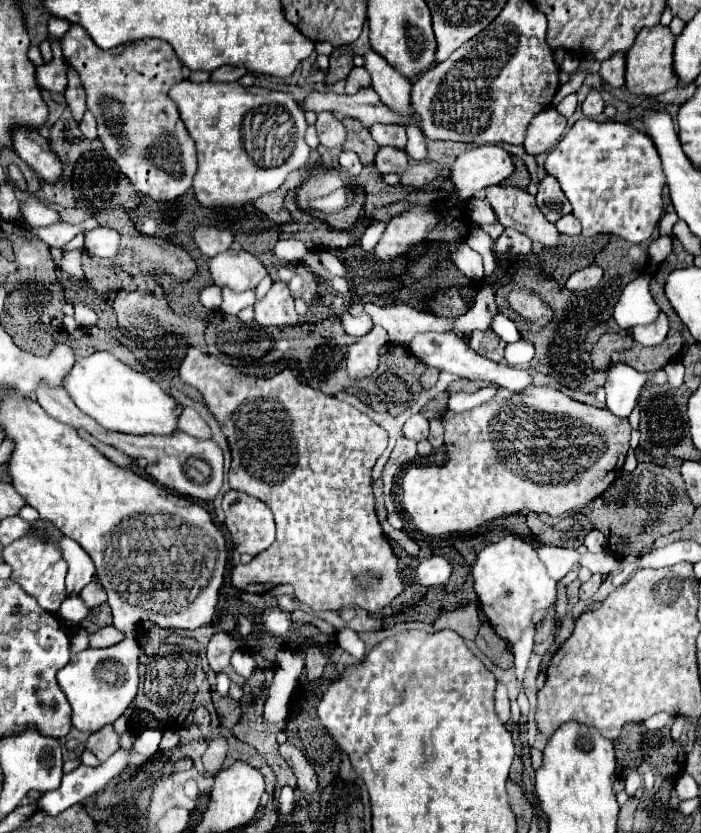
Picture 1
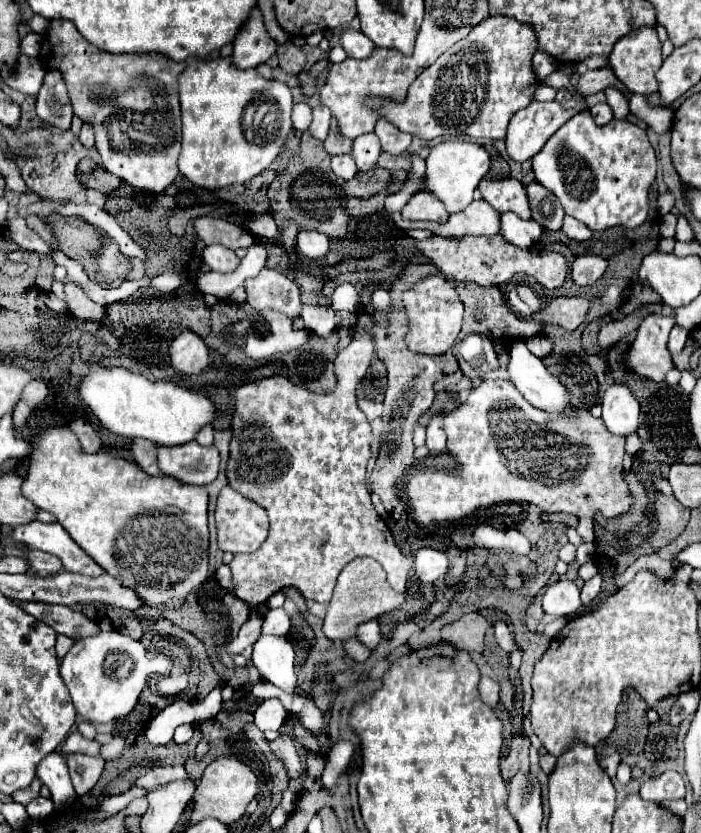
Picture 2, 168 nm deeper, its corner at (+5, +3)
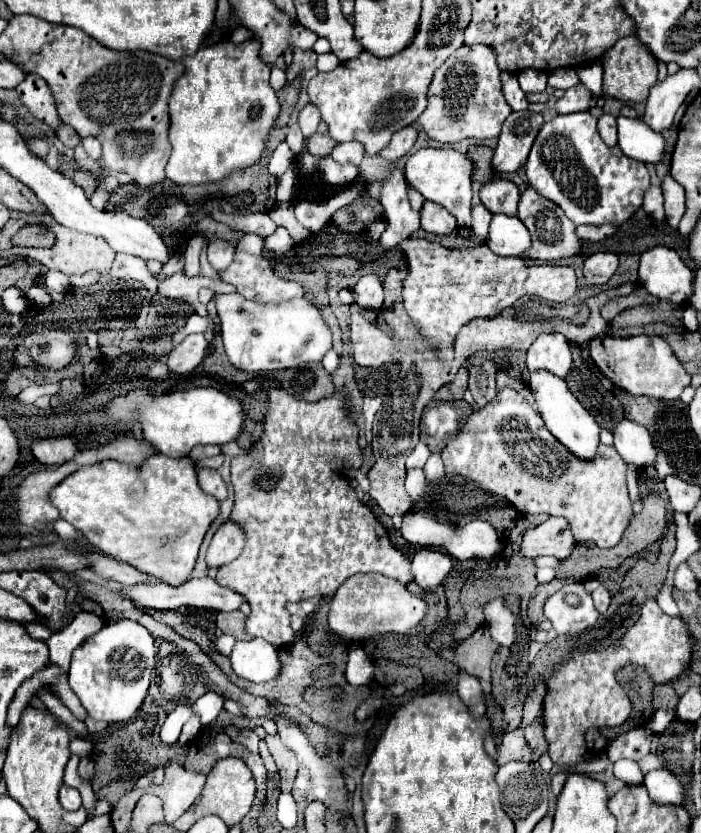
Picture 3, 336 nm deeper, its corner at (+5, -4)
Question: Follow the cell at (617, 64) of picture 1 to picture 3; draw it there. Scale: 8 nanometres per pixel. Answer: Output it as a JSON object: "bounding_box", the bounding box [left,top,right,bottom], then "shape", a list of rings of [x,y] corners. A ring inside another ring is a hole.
{"bounding_box":[554,84,592,114],"shape":[[[578,84],[578,86],[566,90],[560,100],[556,100],[554,110],[556,110],[558,114],[582,112],[582,110],[588,110],[588,108],[590,108],[590,102],[592,102],[590,90],[588,90],[584,84]]]}

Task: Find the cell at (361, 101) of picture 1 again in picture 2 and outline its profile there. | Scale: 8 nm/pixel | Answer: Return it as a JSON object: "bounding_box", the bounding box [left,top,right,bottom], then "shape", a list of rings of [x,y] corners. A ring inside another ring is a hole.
{"bounding_box":[364,15,542,139],"shape":[[[504,15],[488,17],[478,23],[464,39],[452,45],[444,55],[440,55],[436,63],[424,69],[410,85],[404,101],[394,101],[390,97],[364,97],[364,107],[372,109],[378,117],[420,139],[456,135],[504,139],[512,115],[528,107],[534,101],[534,91],[542,85],[532,69],[532,57],[538,51],[536,45],[536,33],[530,23],[522,23]]]}

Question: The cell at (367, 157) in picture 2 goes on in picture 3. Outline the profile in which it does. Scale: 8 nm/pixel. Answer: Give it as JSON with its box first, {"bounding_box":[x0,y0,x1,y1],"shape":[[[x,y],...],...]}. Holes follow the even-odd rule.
{"bounding_box":[330,144,364,164],"shape":[[[336,144],[334,150],[330,152],[330,156],[340,162],[340,164],[348,164],[348,162],[354,162],[354,164],[360,164],[362,158],[364,158],[364,150],[358,146],[358,144]]]}

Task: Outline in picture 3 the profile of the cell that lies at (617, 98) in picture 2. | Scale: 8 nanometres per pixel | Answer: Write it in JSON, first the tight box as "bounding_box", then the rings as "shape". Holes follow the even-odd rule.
{"bounding_box":[618,116,664,166],"shape":[[[618,116],[618,146],[626,156],[654,166],[664,154],[662,134],[652,132],[640,118],[632,120]]]}

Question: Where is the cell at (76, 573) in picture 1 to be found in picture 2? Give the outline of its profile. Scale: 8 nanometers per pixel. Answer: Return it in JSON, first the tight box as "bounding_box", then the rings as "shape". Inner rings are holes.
{"bounding_box":[12,521,102,577],"shape":[[[30,521],[30,523],[14,527],[12,539],[28,545],[32,549],[48,551],[48,553],[60,557],[60,561],[68,573],[78,573],[78,575],[88,575],[88,577],[102,575],[100,565],[96,565],[92,561],[92,557],[88,557],[84,553],[84,549],[80,549],[72,541],[72,537],[68,537],[68,533],[64,531],[64,527],[60,523]]]}

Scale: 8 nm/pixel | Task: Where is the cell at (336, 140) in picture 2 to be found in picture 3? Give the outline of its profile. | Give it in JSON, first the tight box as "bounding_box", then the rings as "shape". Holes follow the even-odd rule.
{"bounding_box":[306,122,336,158],"shape":[[[320,122],[318,130],[308,138],[306,146],[308,146],[308,152],[310,152],[310,154],[324,158],[324,156],[328,156],[328,152],[332,152],[332,148],[336,146],[336,142],[328,136],[328,128],[326,128],[326,124]]]}

